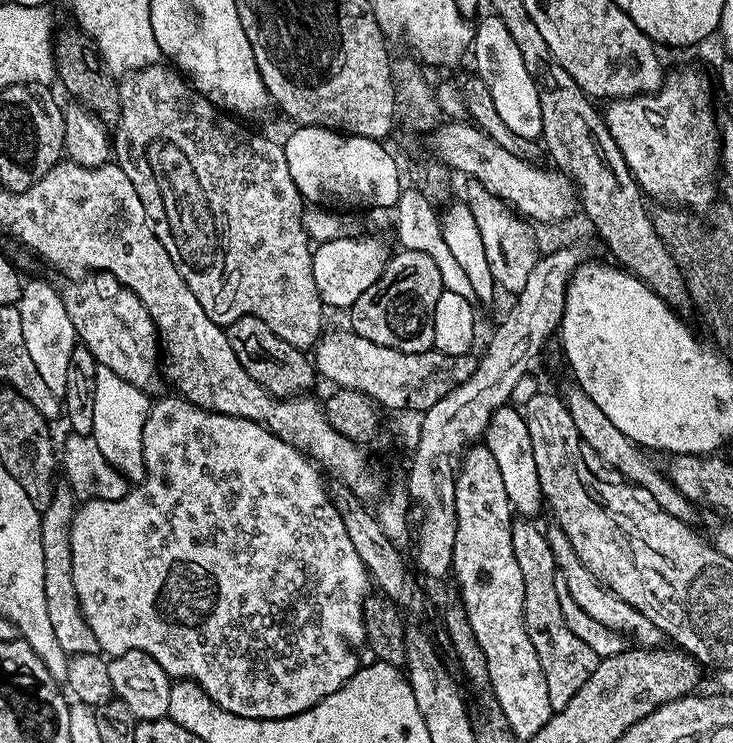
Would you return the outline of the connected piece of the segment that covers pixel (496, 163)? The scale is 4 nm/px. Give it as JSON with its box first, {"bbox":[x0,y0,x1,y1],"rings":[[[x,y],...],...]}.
{"bbox":[474,144,578,224],"rings":[[[495,144],[488,148],[488,152],[480,152],[480,168],[474,180],[529,221],[550,224],[577,215],[578,193],[575,184],[559,171],[540,166],[539,163],[516,158]]]}

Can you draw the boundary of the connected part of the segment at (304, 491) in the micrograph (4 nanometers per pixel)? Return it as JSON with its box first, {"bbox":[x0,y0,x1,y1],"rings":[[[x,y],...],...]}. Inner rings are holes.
{"bbox":[70,395,370,720],"rings":[[[179,395],[164,396],[160,401],[153,403],[148,410],[146,426],[142,430],[142,450],[144,451],[145,477],[135,486],[129,487],[127,494],[117,500],[86,500],[77,507],[76,517],[72,519],[72,529],[70,530],[70,554],[72,555],[72,581],[74,590],[78,594],[78,602],[90,630],[94,630],[94,638],[98,638],[100,652],[105,657],[121,656],[126,654],[126,650],[142,650],[166,670],[166,674],[176,680],[193,680],[204,693],[222,710],[230,710],[230,714],[238,714],[242,718],[254,718],[255,720],[281,720],[287,716],[293,716],[299,712],[304,712],[312,708],[322,698],[334,694],[346,683],[357,668],[361,667],[359,648],[365,647],[364,639],[364,597],[370,592],[370,577],[364,569],[362,558],[358,558],[358,550],[354,550],[354,542],[350,542],[350,534],[346,534],[346,526],[334,506],[334,502],[328,497],[326,480],[321,469],[304,453],[299,452],[295,446],[288,444],[282,438],[278,438],[268,428],[263,428],[260,424],[255,424],[252,420],[238,418],[237,416],[227,416],[221,412],[210,412],[206,408],[194,406],[190,401],[181,398]]]}

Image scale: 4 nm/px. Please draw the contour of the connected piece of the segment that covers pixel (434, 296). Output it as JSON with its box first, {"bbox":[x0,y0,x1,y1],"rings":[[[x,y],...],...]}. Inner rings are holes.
{"bbox":[350,250,444,352],"rings":[[[403,250],[397,253],[397,256],[395,253],[385,263],[384,273],[378,278],[378,282],[374,282],[374,286],[370,286],[370,290],[366,290],[366,294],[362,294],[362,298],[352,304],[350,328],[357,336],[378,342],[378,346],[390,346],[403,352],[426,352],[434,344],[434,312],[439,295],[444,292],[442,274],[438,274],[438,266],[434,266],[434,258],[430,258],[430,254]]]}

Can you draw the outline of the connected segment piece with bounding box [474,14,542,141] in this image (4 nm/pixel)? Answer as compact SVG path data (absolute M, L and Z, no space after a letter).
M488 14L481 24L474 28L474 53L476 52L475 75L490 90L495 109L506 125L524 138L539 141L542 130L542 102L538 102L538 86L536 80L530 78L530 70L526 70L526 62L522 62L522 50L510 38L510 30L506 30L506 22L502 18Z

